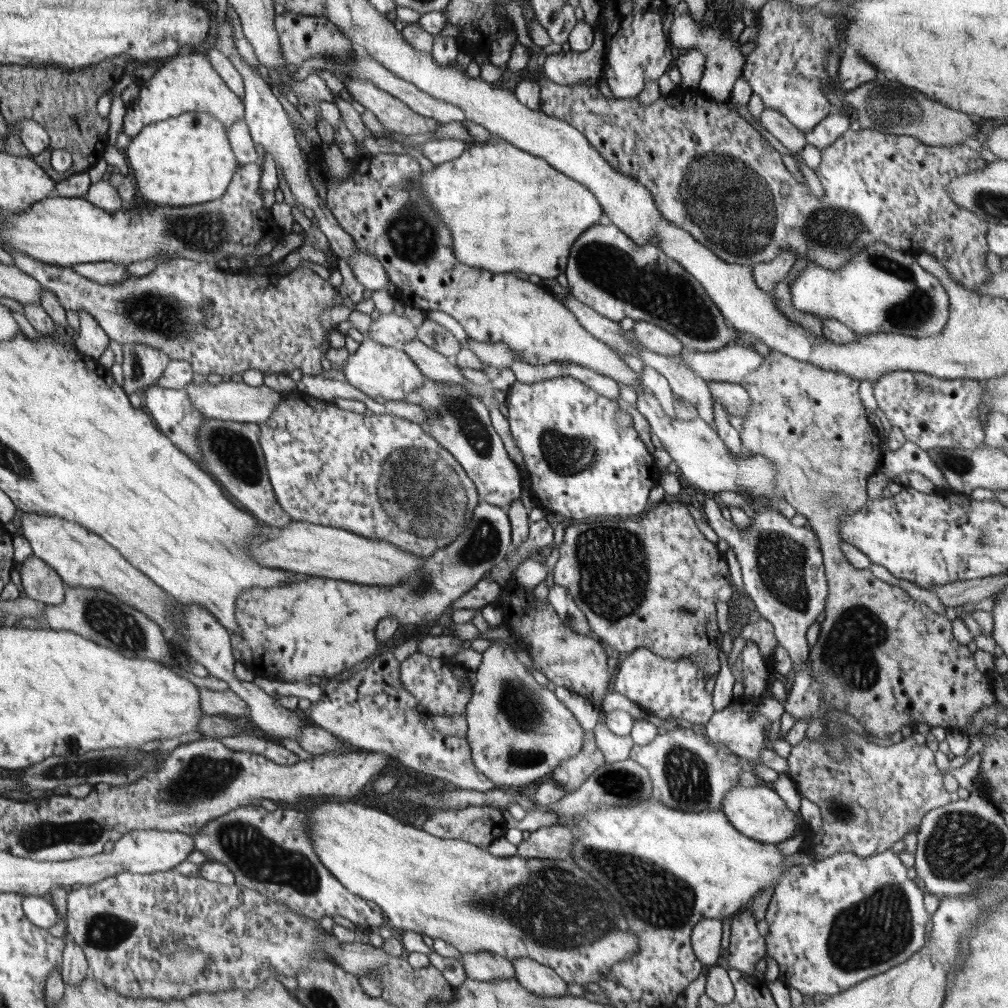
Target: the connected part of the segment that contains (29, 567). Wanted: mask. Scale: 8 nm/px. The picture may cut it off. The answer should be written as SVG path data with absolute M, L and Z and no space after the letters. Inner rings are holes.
M31 556L21 564L23 566L19 570L19 576L25 596L45 606L59 606L63 602L63 592L67 588L61 576L37 556Z

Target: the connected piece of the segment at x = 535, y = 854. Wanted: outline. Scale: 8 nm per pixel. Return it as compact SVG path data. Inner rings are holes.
M549 826L531 832L517 848L515 856L521 858L547 858L547 860L571 860L571 848L575 842L573 830L565 826Z

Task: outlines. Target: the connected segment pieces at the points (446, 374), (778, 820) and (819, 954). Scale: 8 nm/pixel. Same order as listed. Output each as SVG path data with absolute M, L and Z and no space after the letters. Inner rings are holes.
M417 338L415 340L409 340L405 344L399 346L405 354L411 356L411 360L419 366L419 370L425 374L425 378L429 380L435 380L435 382L443 382L443 384L467 384L467 380L461 376L459 368L449 360L445 358L443 354L435 352L433 348L425 346L423 342L419 342Z
M735 786L723 798L721 812L727 816L731 826L735 826L735 830L739 830L743 836L753 838L753 840L763 842L763 844L779 844L783 840L793 838L795 834L799 834L799 828L801 828L799 820L803 820L785 808L783 800L775 794L775 790L769 790L765 786L757 786L757 788Z
M891 850L867 858L837 852L811 866L791 866L773 888L765 914L769 924L765 958L777 962L781 984L799 990L803 996L835 996L899 966L899 962L907 962L911 954L919 952L925 944L925 922L931 916L923 908L923 892L907 878L907 870Z

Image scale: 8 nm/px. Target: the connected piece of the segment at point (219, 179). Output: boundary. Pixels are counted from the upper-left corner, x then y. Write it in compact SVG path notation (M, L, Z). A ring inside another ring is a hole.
M187 112L181 114L179 118L169 118L167 122L157 122L153 126L143 128L125 148L125 160L129 164L129 174L133 176L141 198L145 198L151 204L171 206L171 208L191 206L221 198L237 174L235 172L237 160L229 148L221 122L205 112Z

